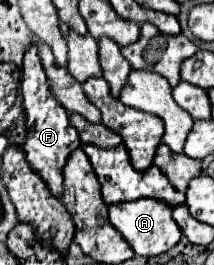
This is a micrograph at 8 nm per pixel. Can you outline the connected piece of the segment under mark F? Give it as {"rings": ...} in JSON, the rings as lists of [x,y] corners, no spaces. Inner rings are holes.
{"rings":[[[35,45],[27,47],[27,51],[25,51],[21,77],[23,77],[21,93],[23,93],[25,113],[27,113],[27,141],[23,145],[23,151],[25,151],[29,165],[41,175],[41,179],[47,183],[47,187],[53,191],[53,195],[61,197],[61,193],[63,193],[63,167],[67,163],[67,155],[73,153],[81,145],[79,133],[69,123],[67,111],[53,97]]]}

